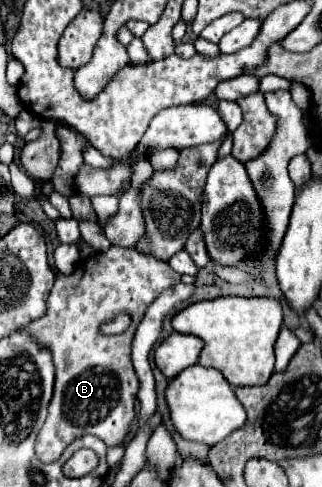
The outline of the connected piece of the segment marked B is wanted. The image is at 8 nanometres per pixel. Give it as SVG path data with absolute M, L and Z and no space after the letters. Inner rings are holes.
M109 247L109 251L93 253L91 257L87 257L87 261L81 261L73 273L57 275L51 295L47 299L47 313L23 329L33 333L37 341L53 353L55 363L55 391L49 405L47 421L39 431L35 445L37 457L43 463L53 463L57 455L61 455L75 439L83 435L97 435L109 447L125 443L131 421L135 417L135 399L139 391L139 379L131 365L131 341L151 301L155 301L159 293L171 289L179 281L181 275L175 273L167 263L161 263L153 257L143 257L141 253L123 247ZM121 311L127 311L133 317L131 327L121 335L103 335L99 331L99 325L113 319Z

